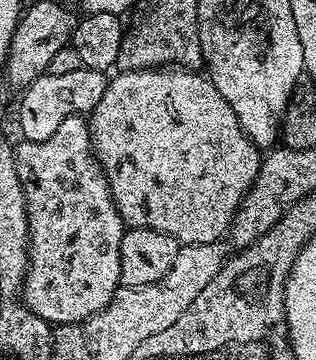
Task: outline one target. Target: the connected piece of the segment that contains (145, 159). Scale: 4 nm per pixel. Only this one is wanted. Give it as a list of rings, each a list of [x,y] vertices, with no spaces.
[[[148,70],[145,72],[120,71],[119,76],[111,76],[107,82],[105,94],[101,94],[101,102],[89,114],[91,130],[91,151],[95,161],[107,180],[107,188],[111,192],[111,201],[119,212],[127,228],[148,228],[157,230],[161,234],[169,234],[180,245],[185,244],[214,244],[222,241],[228,235],[231,219],[235,216],[243,195],[255,185],[259,173],[260,149],[252,144],[251,139],[243,133],[243,128],[237,122],[237,114],[221,98],[221,94],[213,87],[206,75],[194,76],[191,70]]]

